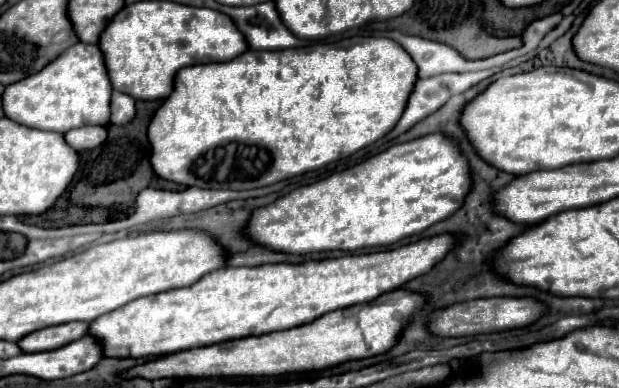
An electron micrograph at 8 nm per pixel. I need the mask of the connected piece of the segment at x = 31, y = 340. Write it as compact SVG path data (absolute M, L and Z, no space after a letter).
M70 321L64 325L54 325L48 329L38 329L36 333L30 333L18 341L20 349L24 353L38 353L38 351L52 351L58 347L64 347L80 337L84 337L90 329L90 323L86 321Z

